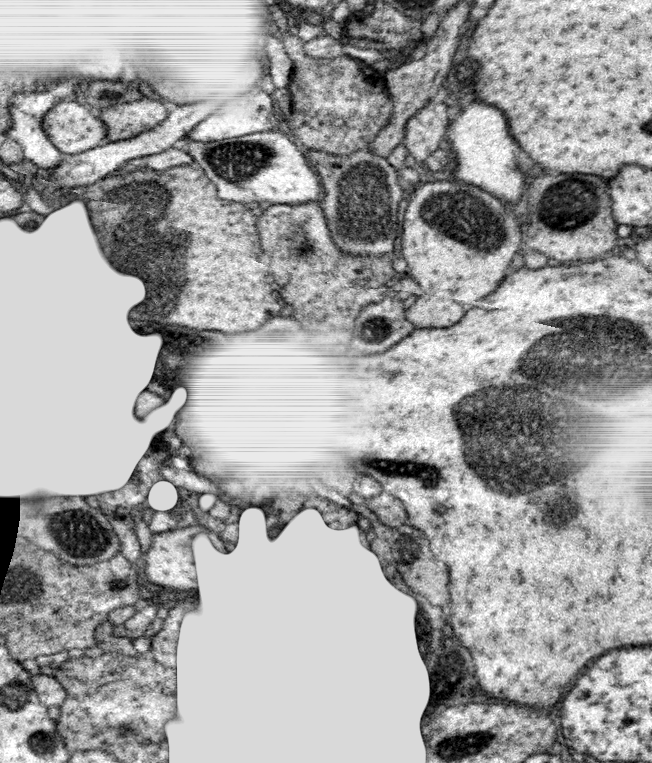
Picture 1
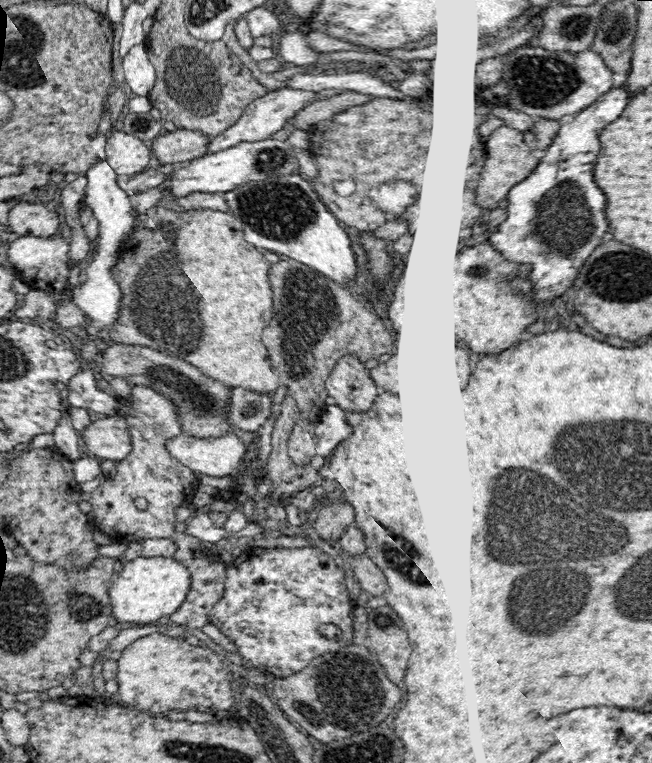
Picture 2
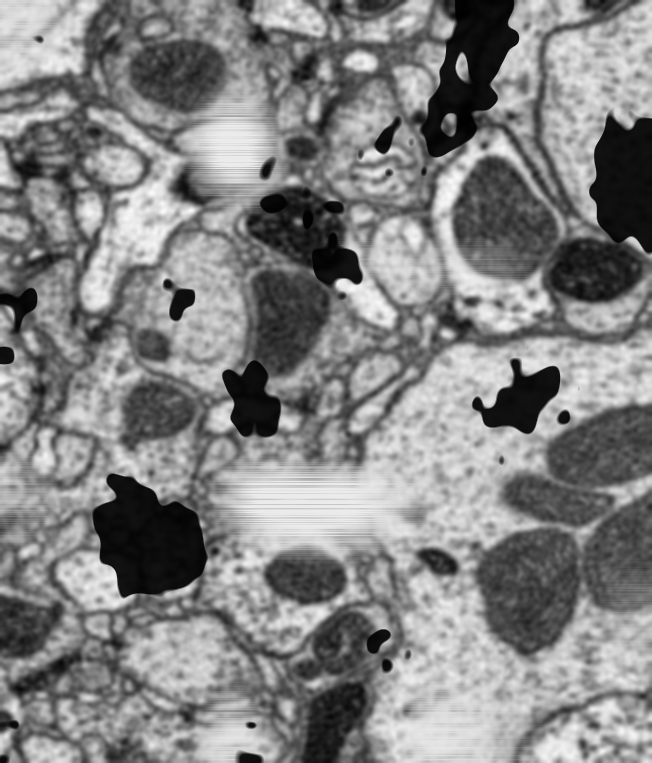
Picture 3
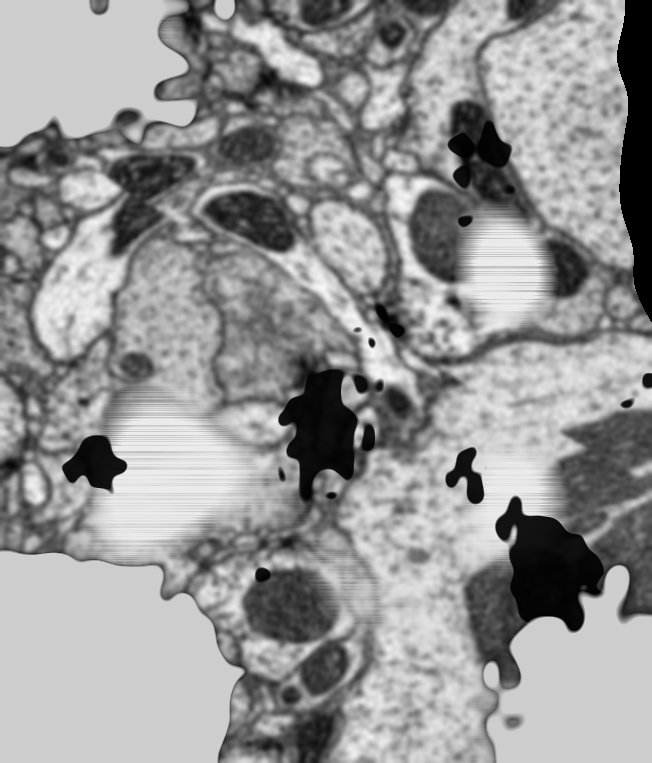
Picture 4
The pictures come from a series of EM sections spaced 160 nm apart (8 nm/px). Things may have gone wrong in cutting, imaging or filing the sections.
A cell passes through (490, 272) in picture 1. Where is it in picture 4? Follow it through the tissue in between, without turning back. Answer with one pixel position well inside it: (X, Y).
(350, 243)

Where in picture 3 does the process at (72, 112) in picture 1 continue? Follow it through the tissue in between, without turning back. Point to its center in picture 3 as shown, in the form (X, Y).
(116, 165)

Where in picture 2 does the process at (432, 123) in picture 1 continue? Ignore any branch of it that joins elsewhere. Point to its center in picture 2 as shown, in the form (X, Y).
(508, 167)

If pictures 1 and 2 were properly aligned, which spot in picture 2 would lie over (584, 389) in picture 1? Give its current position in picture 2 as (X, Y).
(590, 491)

